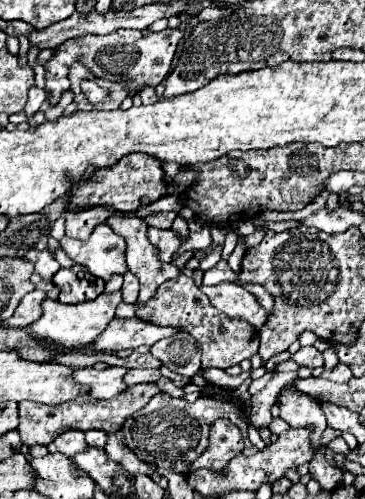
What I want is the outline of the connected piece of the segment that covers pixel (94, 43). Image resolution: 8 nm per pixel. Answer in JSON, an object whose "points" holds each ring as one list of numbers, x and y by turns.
{"points":[[148,28,144,30,118,30,106,36,96,36,96,34,84,34,72,40,66,40,66,44,60,44,56,54,46,62,46,92,52,94,52,102,56,104,60,100,60,94,70,88,68,82,68,66,80,58,92,72,94,76,104,76,104,74,116,74,126,80,130,80,130,92,138,92,142,86,158,86,170,72,172,58,176,54,176,46,182,40,184,32,166,28,162,32,152,32]]}

